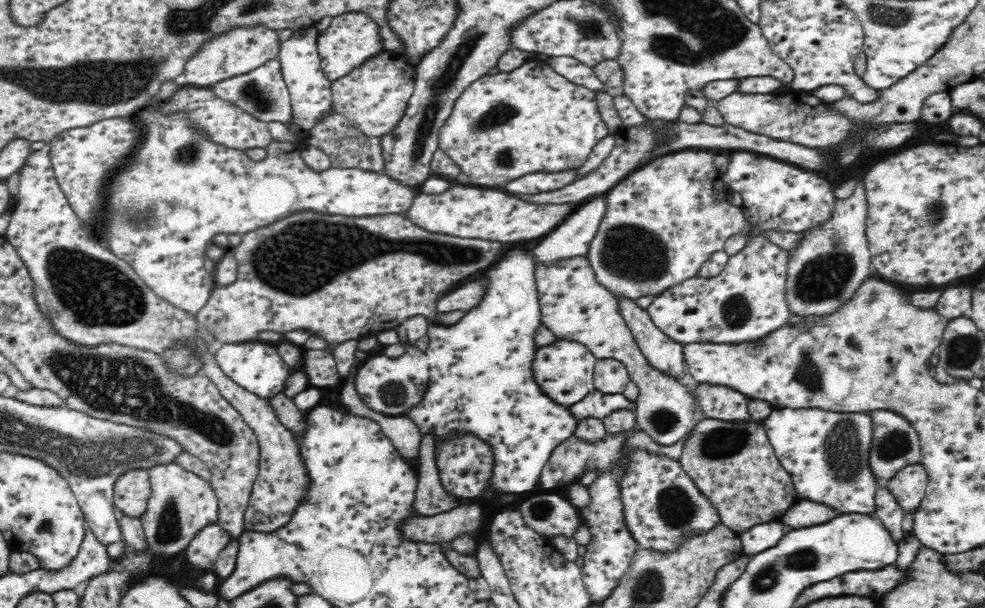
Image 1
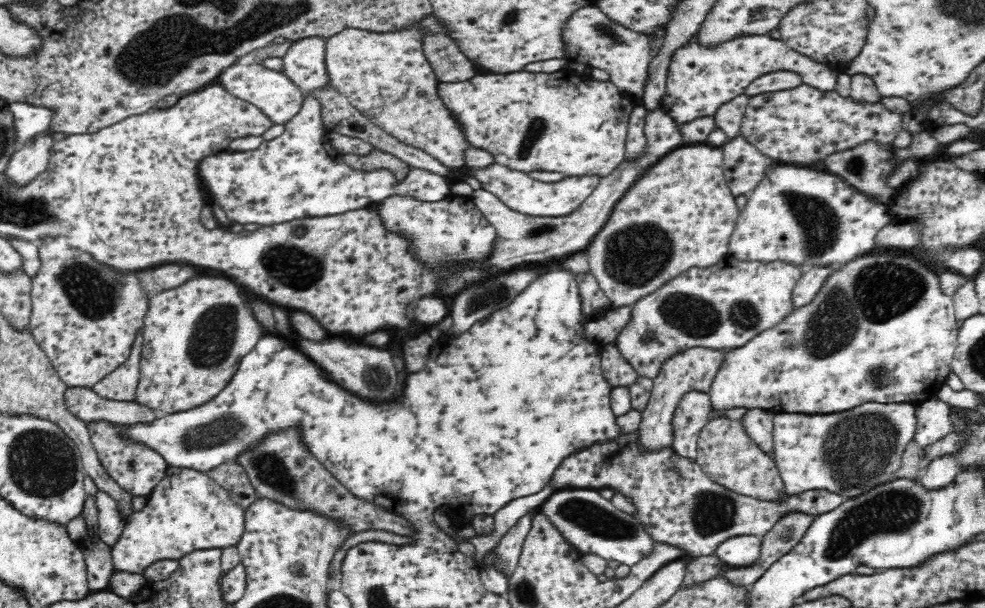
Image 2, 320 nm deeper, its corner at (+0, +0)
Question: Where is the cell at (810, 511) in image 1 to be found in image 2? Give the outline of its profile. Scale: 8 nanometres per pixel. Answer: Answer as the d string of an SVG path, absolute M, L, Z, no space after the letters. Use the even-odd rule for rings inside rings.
M641 430L620 433L614 438L590 443L572 454L566 455L556 467L549 480L549 486L560 491L566 486L572 489L595 489L604 493L621 494L635 508L633 517L640 522L652 543L674 546L682 551L684 558L695 558L713 554L722 542L743 535L763 537L784 516L799 512L808 516L820 516L838 508L845 498L827 490L809 490L798 494L786 494L778 501L764 502L756 498L735 493L714 482L693 459L679 455L672 447L650 449L642 445Z

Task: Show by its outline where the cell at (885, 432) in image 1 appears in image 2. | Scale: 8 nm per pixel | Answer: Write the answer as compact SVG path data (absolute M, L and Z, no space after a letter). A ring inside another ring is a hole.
M935 395L927 396L914 411L916 419L913 443L919 448L929 448L949 433L952 408Z

